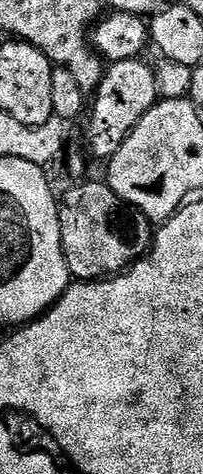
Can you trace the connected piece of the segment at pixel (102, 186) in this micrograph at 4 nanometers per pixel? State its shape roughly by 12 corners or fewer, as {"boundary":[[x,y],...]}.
{"boundary":[[107,182],[59,196],[69,276],[107,279],[154,225]]}

